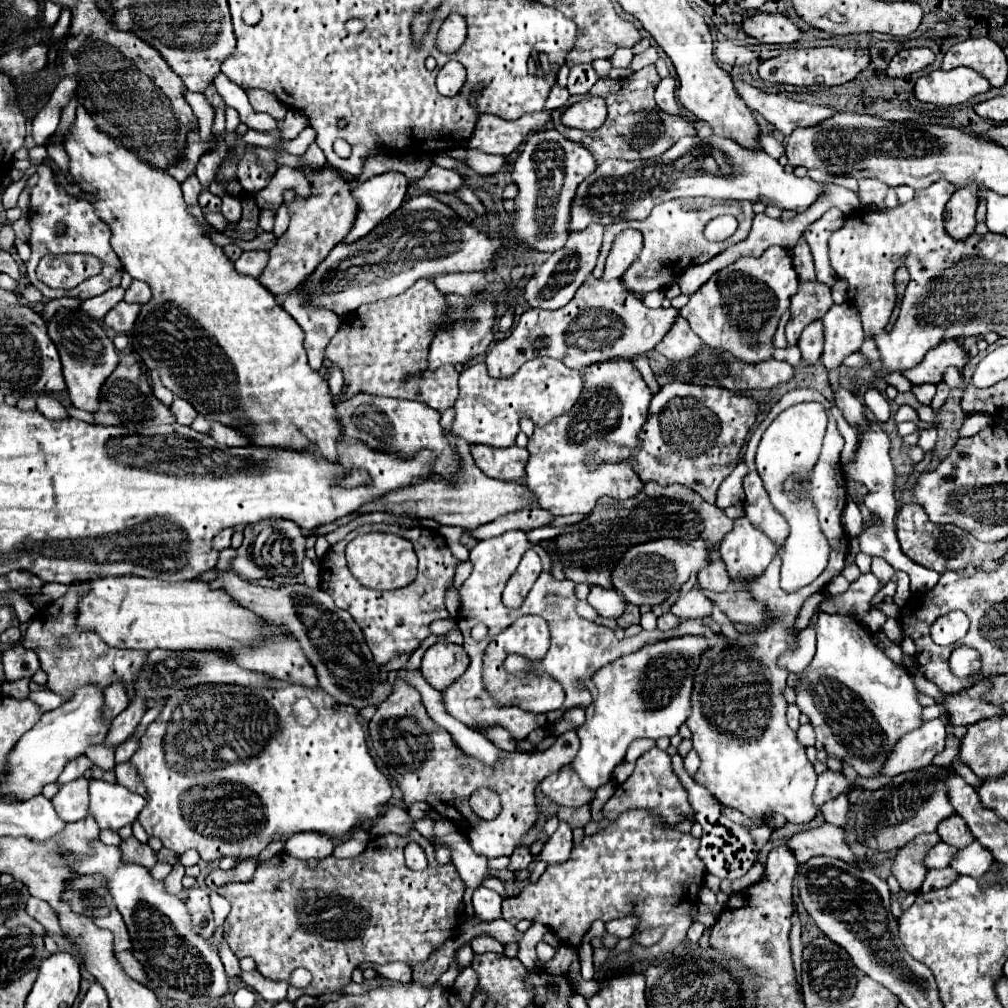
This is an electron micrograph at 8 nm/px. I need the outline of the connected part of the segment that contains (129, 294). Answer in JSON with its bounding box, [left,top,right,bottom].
[125,281,151,303]

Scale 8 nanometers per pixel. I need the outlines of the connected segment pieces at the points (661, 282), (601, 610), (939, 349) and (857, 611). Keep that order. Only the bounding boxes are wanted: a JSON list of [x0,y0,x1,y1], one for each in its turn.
[[593,199,753,295],[587,587,627,617],[903,341,969,385],[817,573,879,619]]

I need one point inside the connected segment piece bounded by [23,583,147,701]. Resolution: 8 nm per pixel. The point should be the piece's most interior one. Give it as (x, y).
(87, 661)

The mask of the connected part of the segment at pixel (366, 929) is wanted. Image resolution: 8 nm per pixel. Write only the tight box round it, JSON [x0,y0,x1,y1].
[217,829,465,1003]

